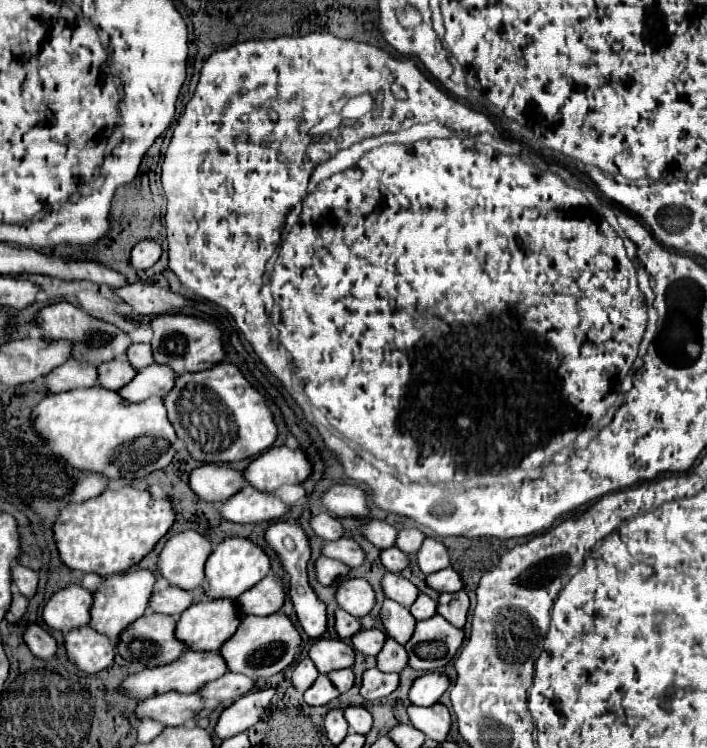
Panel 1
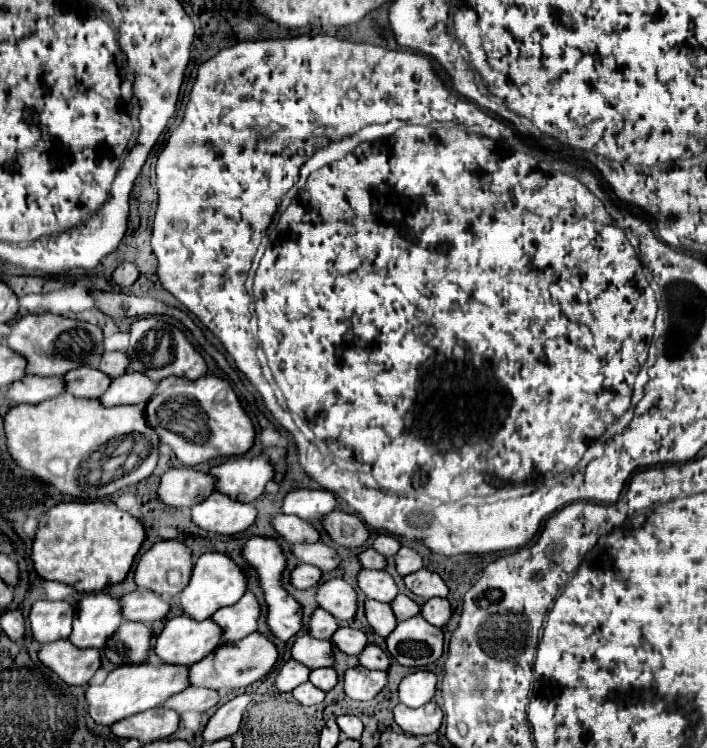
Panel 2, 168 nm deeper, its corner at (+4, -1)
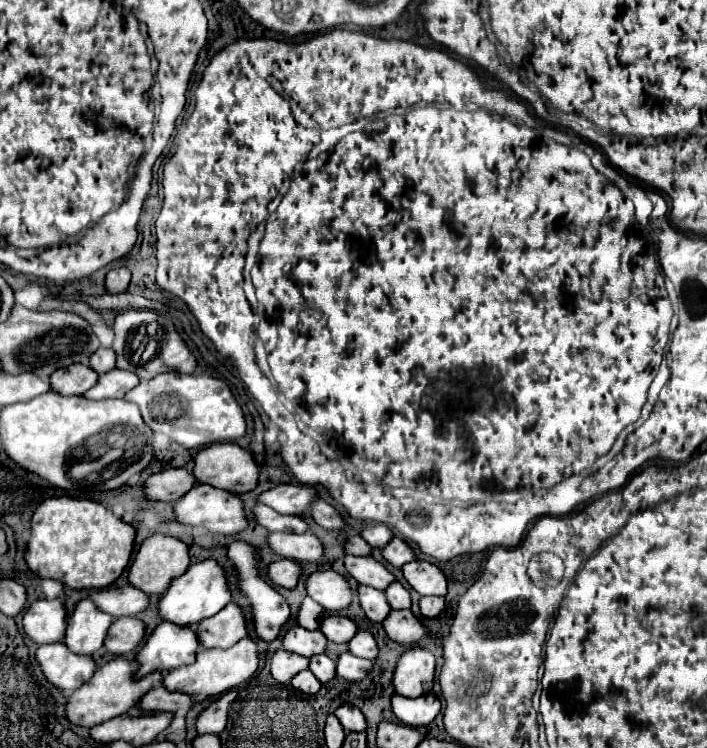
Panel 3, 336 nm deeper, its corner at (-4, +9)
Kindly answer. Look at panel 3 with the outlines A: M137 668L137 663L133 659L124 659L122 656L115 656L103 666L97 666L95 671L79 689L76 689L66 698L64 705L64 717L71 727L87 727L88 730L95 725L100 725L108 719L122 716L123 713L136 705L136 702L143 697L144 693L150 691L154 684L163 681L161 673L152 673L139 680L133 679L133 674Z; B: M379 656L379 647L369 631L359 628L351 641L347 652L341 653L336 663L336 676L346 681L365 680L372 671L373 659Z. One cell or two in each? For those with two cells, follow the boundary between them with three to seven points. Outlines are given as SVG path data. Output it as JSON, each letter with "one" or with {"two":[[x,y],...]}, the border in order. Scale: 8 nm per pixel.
{"A":"one","B":{"two":[[347,652],[360,657],[372,660]]}}

